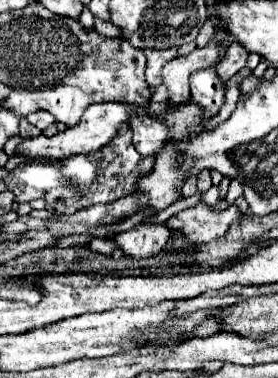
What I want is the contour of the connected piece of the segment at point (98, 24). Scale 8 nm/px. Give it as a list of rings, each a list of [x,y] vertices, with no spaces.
[[[95,18],[95,26],[93,26],[93,30],[97,32],[97,34],[103,34],[103,36],[109,36],[109,38],[113,38],[113,36],[121,36],[119,34],[119,28],[113,24],[113,22],[105,22],[105,20],[99,20],[99,18]]]

